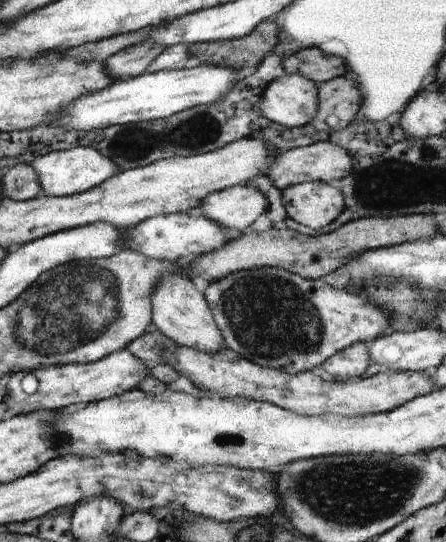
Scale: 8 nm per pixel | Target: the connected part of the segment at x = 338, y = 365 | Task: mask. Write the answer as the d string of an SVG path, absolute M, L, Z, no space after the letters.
M357 342L324 360L321 366L336 381L341 381L361 377L371 363L366 342Z

